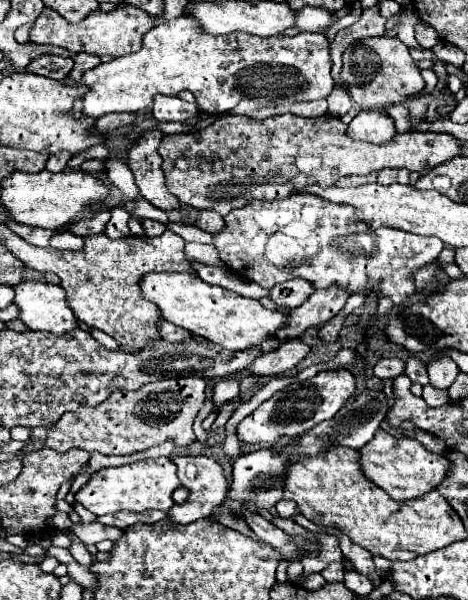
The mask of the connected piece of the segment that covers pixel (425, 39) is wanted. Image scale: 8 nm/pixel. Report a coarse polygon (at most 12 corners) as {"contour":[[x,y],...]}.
{"contour":[[430,24],[414,26],[416,40],[422,48],[432,48],[440,38]]}

